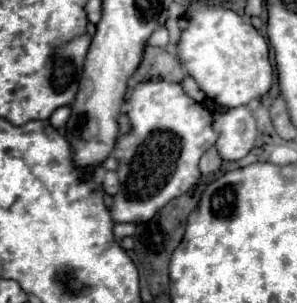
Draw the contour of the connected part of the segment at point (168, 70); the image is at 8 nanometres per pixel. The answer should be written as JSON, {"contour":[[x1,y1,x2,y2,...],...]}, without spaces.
{"contour":[[146,47,144,59,140,67,134,73,134,81,150,81,154,77,160,77,164,81,178,81,182,83,186,73,176,59,176,55,160,49,160,47]]}

